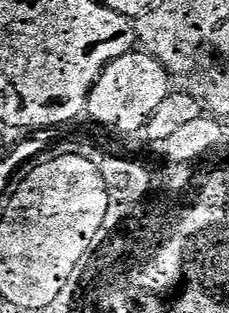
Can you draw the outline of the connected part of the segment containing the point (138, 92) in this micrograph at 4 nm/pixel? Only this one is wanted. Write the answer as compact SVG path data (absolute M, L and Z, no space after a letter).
M133 50L110 62L96 80L88 95L87 115L92 115L100 124L117 128L120 132L136 132L147 129L148 120L158 110L162 98L170 91L170 77L165 68L147 52Z

